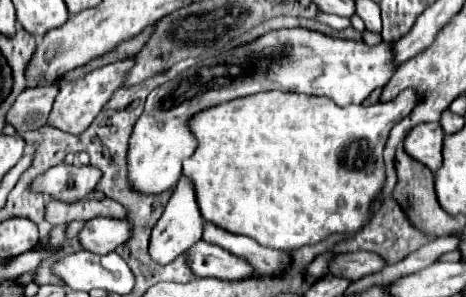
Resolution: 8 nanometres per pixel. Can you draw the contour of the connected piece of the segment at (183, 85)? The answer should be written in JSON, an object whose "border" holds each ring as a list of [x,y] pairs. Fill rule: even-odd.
{"border":[[[290,28],[268,32],[252,44],[238,46],[218,58],[202,60],[148,94],[146,108],[130,136],[128,178],[132,188],[152,194],[170,190],[182,174],[184,158],[192,156],[198,146],[198,138],[188,128],[190,118],[222,102],[280,90],[326,96],[338,106],[362,104],[372,90],[386,86],[396,72],[390,46],[388,42],[368,46],[364,42],[330,38],[306,28]]]}

